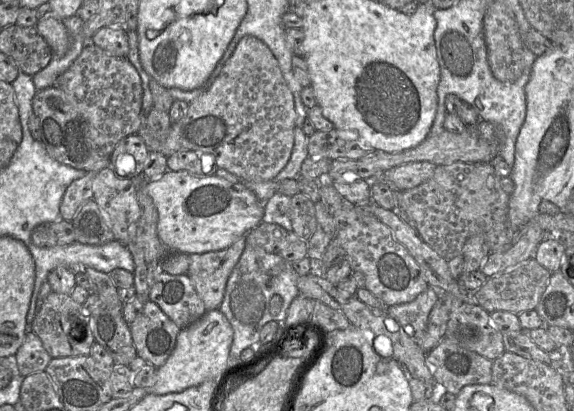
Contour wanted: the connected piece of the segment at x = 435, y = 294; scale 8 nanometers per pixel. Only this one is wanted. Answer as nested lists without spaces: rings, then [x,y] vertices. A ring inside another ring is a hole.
[[[429,286],[413,301],[396,304],[387,308],[387,313],[403,328],[411,325],[414,329],[413,340],[420,346],[428,325],[429,314],[439,299],[440,292]]]

